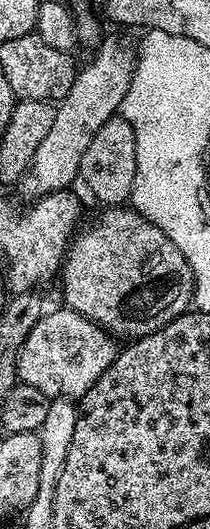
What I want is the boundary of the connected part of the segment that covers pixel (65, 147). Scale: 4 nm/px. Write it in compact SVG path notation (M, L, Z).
M105 37L100 45L95 47L92 59L81 65L76 71L74 84L70 84L70 92L55 103L56 115L50 133L38 144L38 152L34 152L34 160L30 164L18 186L29 194L29 199L35 200L44 194L53 194L56 190L69 189L77 181L82 152L94 140L94 132L106 124L106 120L117 117L122 100L134 76L134 68L138 50L124 38Z

